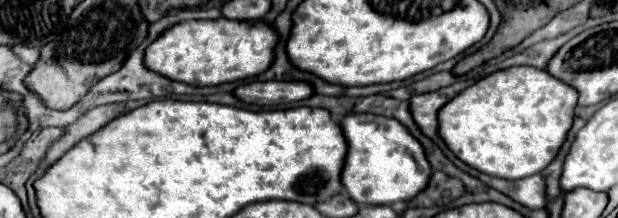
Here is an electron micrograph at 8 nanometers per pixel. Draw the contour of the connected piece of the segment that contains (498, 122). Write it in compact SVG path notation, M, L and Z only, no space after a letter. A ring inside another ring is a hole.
M512 66L482 78L440 110L440 136L472 168L498 178L526 178L542 172L558 154L574 124L578 92L546 70Z

